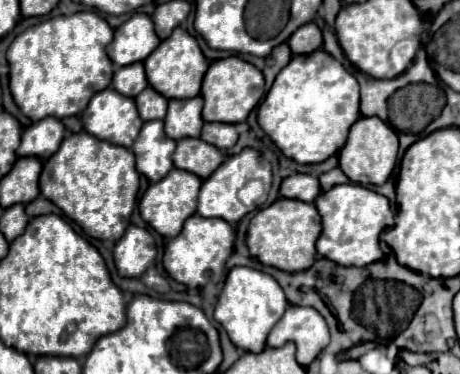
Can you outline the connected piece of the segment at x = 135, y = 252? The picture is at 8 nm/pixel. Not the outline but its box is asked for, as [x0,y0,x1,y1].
[113,225,157,277]

